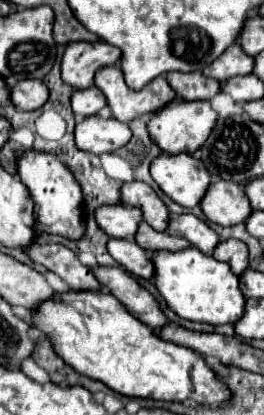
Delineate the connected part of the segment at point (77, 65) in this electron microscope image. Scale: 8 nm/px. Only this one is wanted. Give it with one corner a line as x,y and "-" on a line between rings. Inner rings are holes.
72,42
66,46
60,62
60,74
74,88
88,88
94,82
94,72
100,66
110,66
120,60
120,50
108,42

